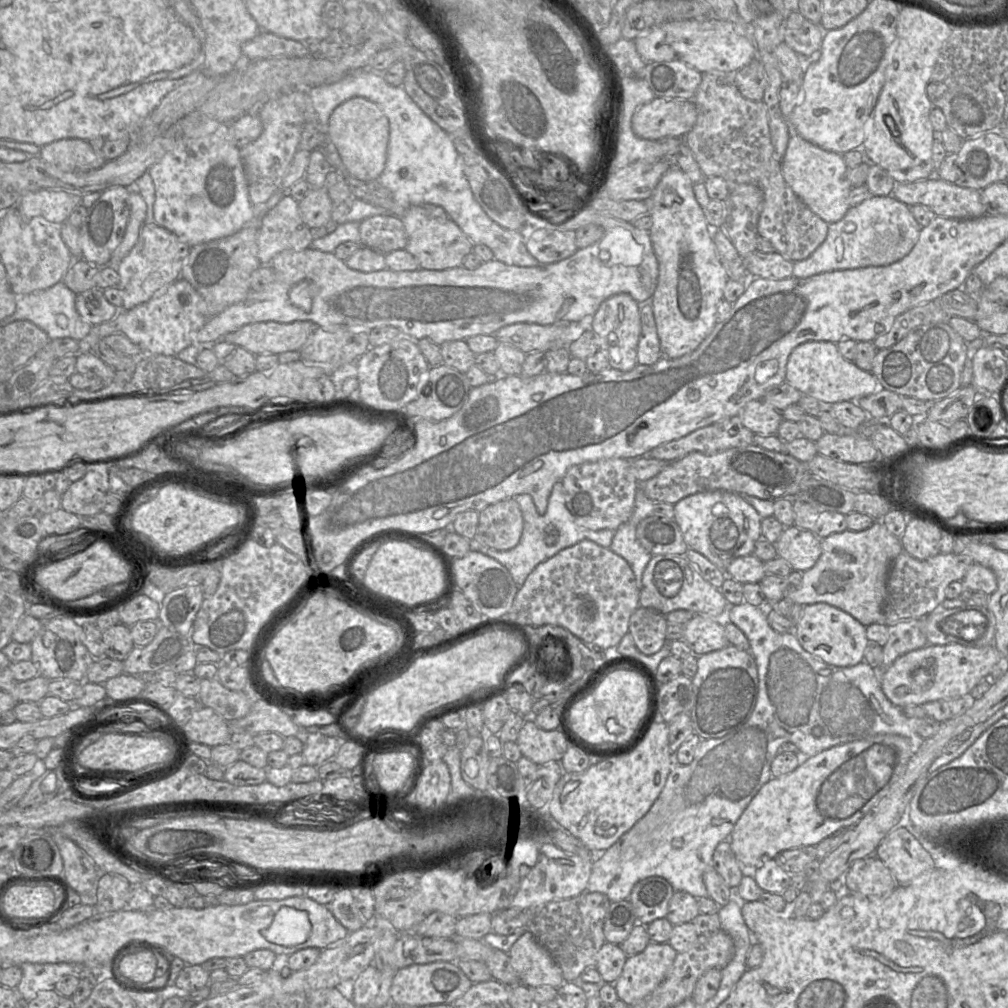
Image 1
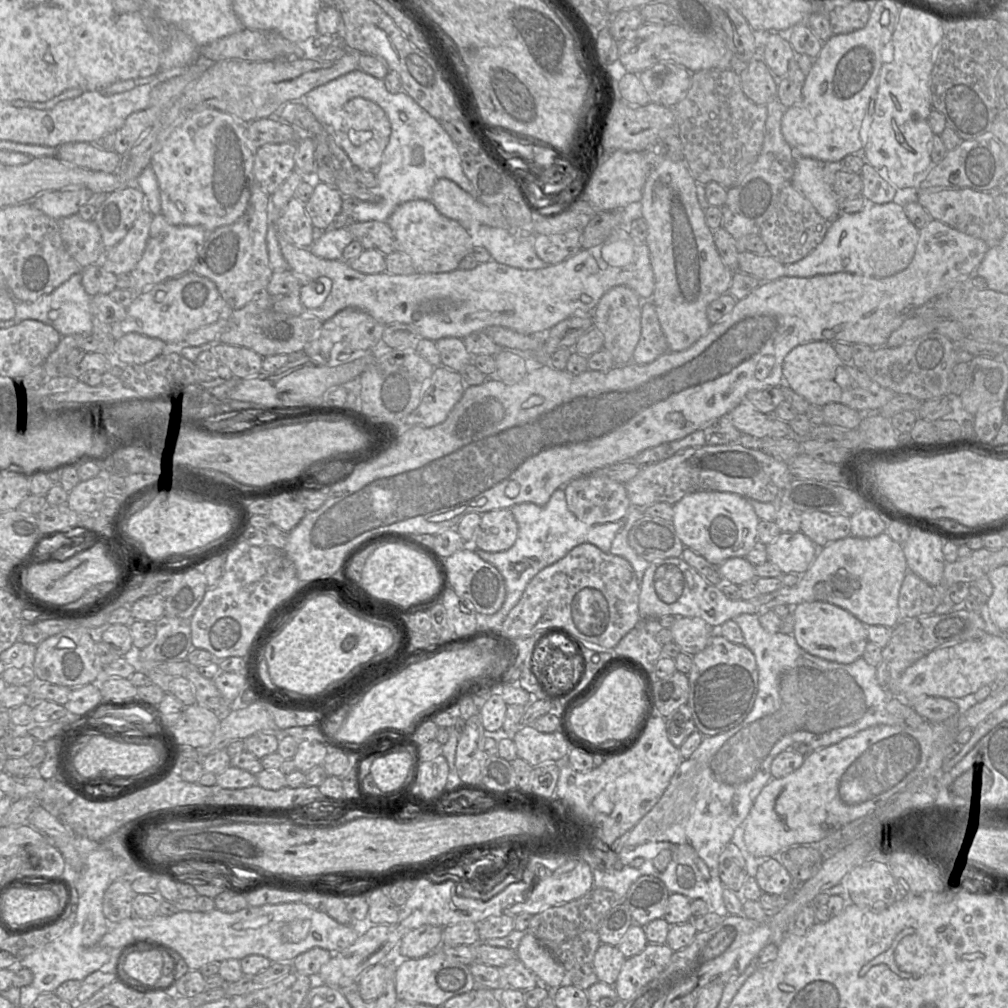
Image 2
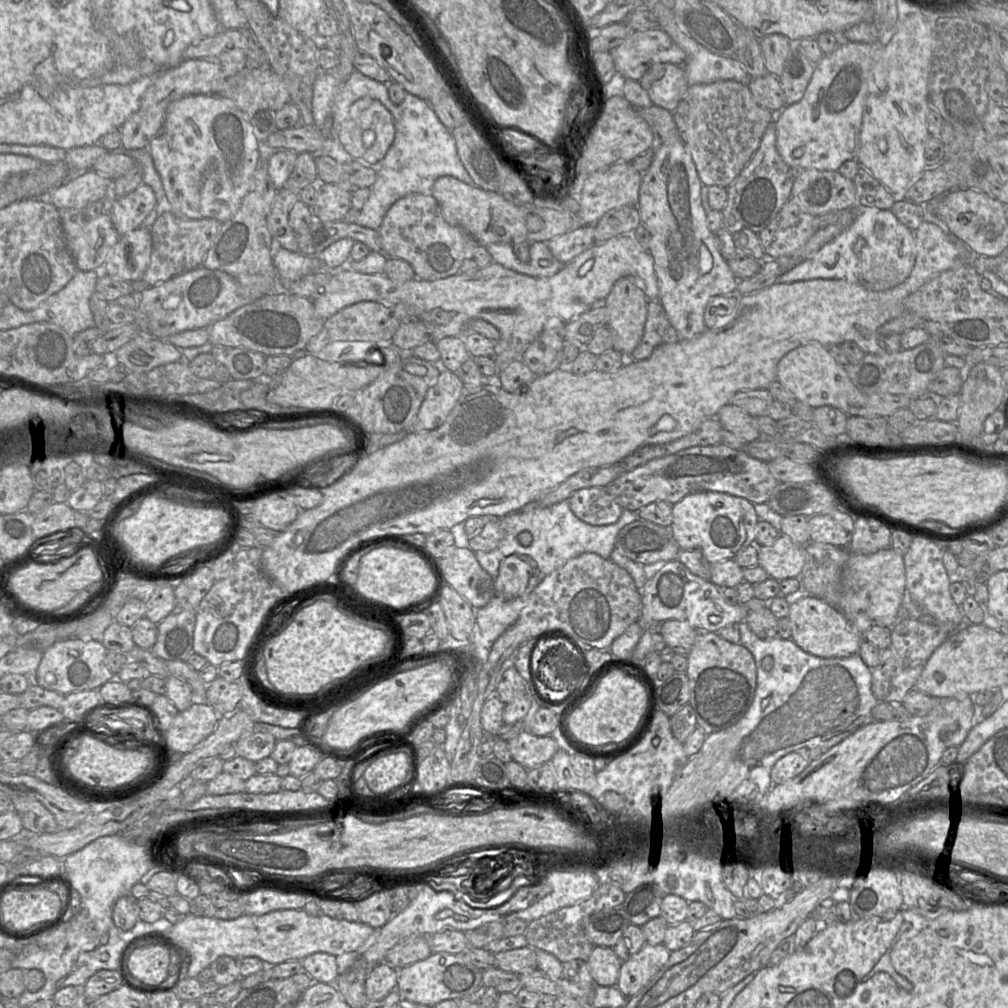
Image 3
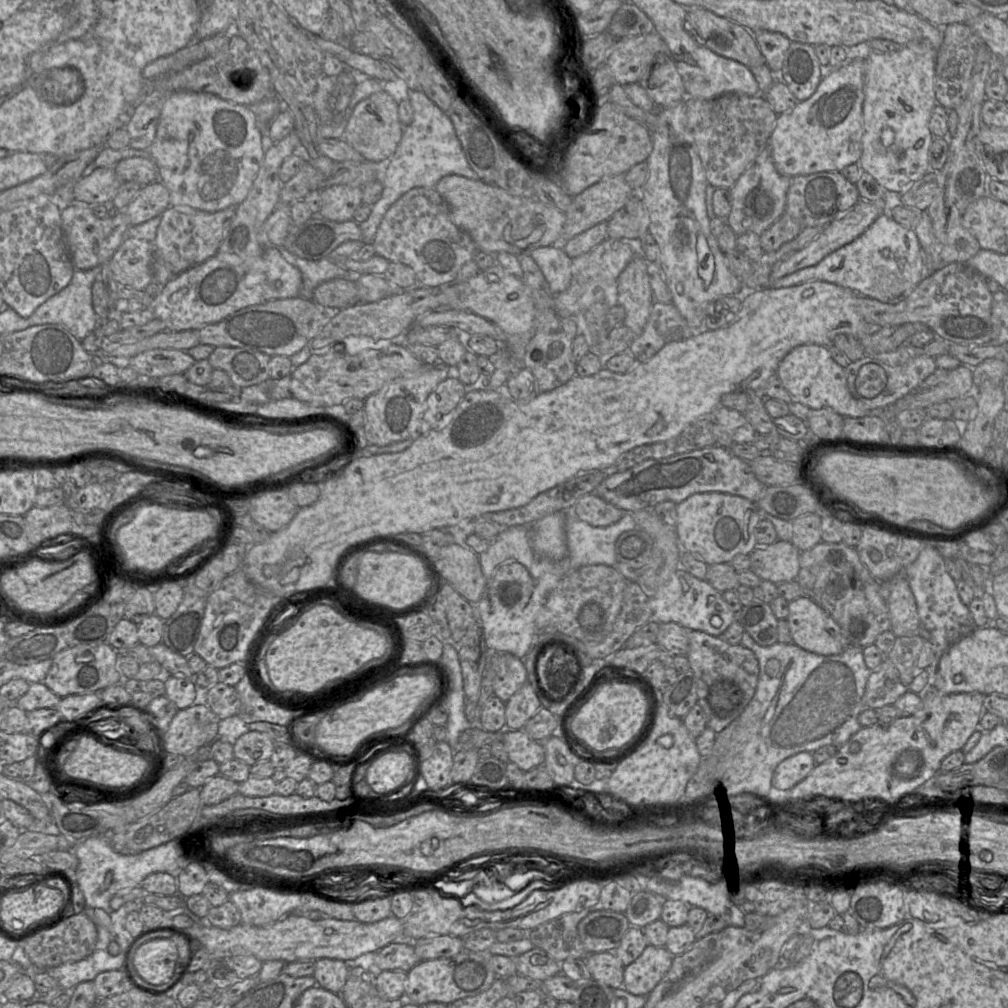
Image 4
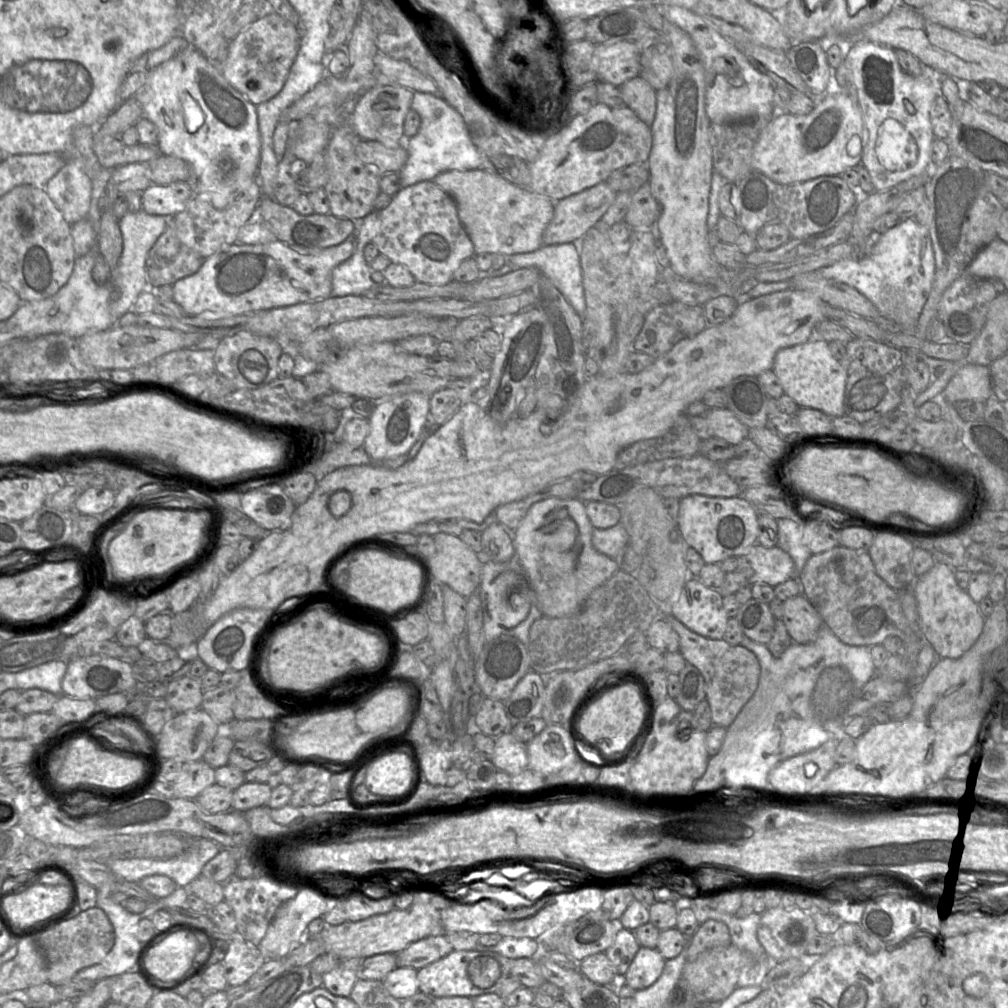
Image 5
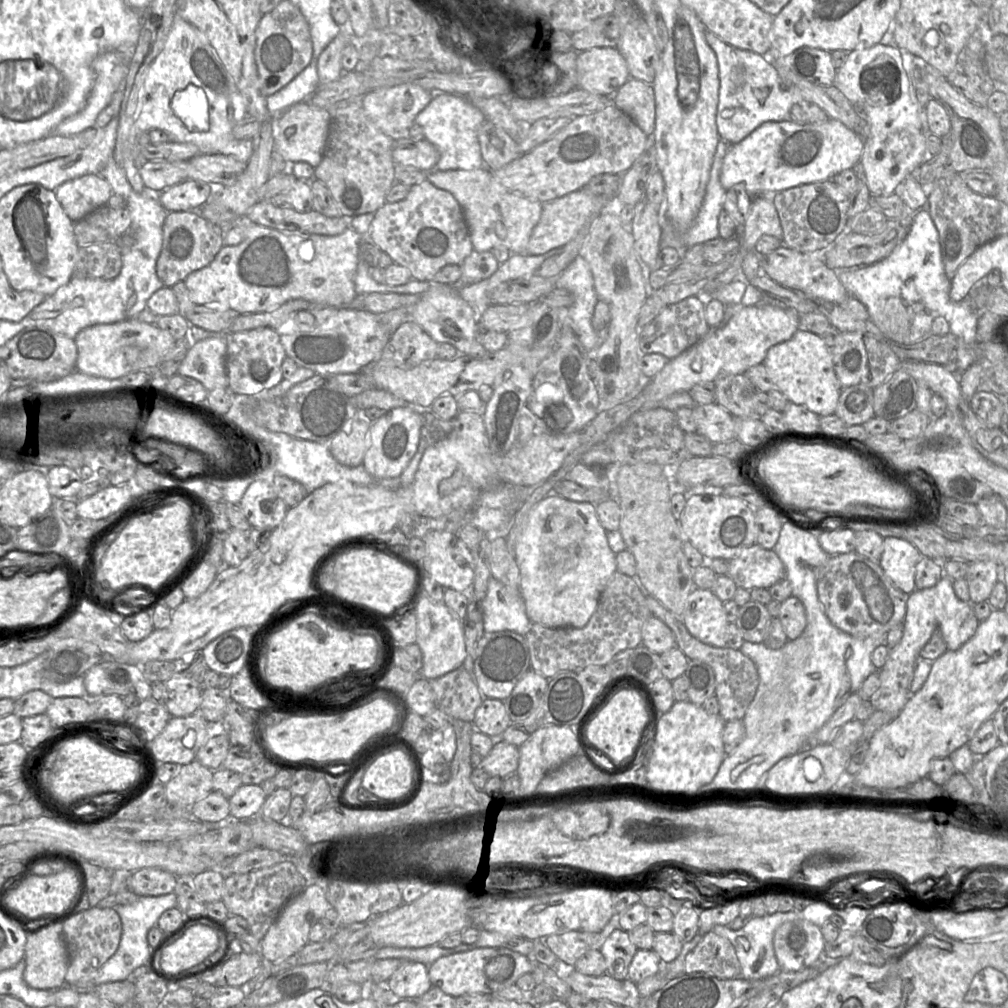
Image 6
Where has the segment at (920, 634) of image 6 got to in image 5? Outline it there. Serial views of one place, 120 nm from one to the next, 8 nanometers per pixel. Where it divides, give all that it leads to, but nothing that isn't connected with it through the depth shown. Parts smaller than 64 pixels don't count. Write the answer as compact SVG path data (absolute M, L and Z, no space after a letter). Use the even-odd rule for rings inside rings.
M936 562L928 572L916 577L912 590L919 615L919 632L933 648L937 658L957 659L968 651L982 632L984 618L979 613L977 603L971 599L966 590L961 589L956 583L954 569L946 564Z

